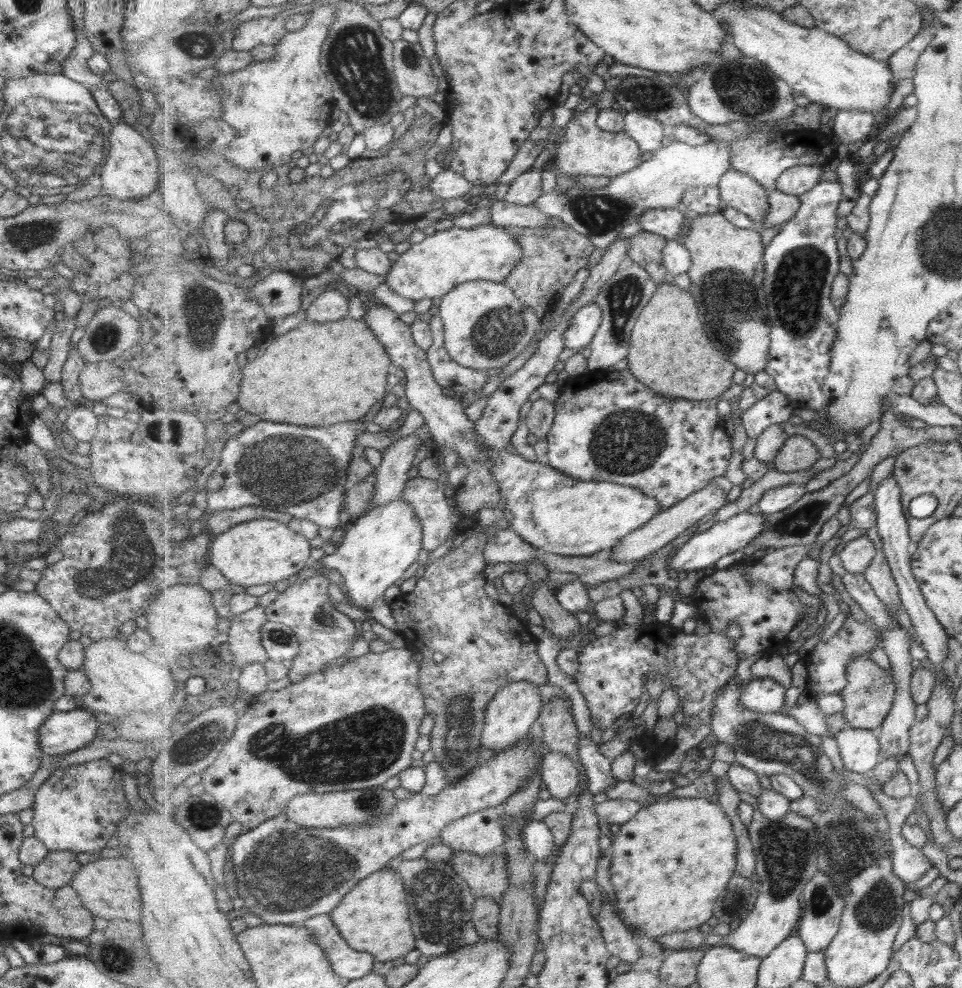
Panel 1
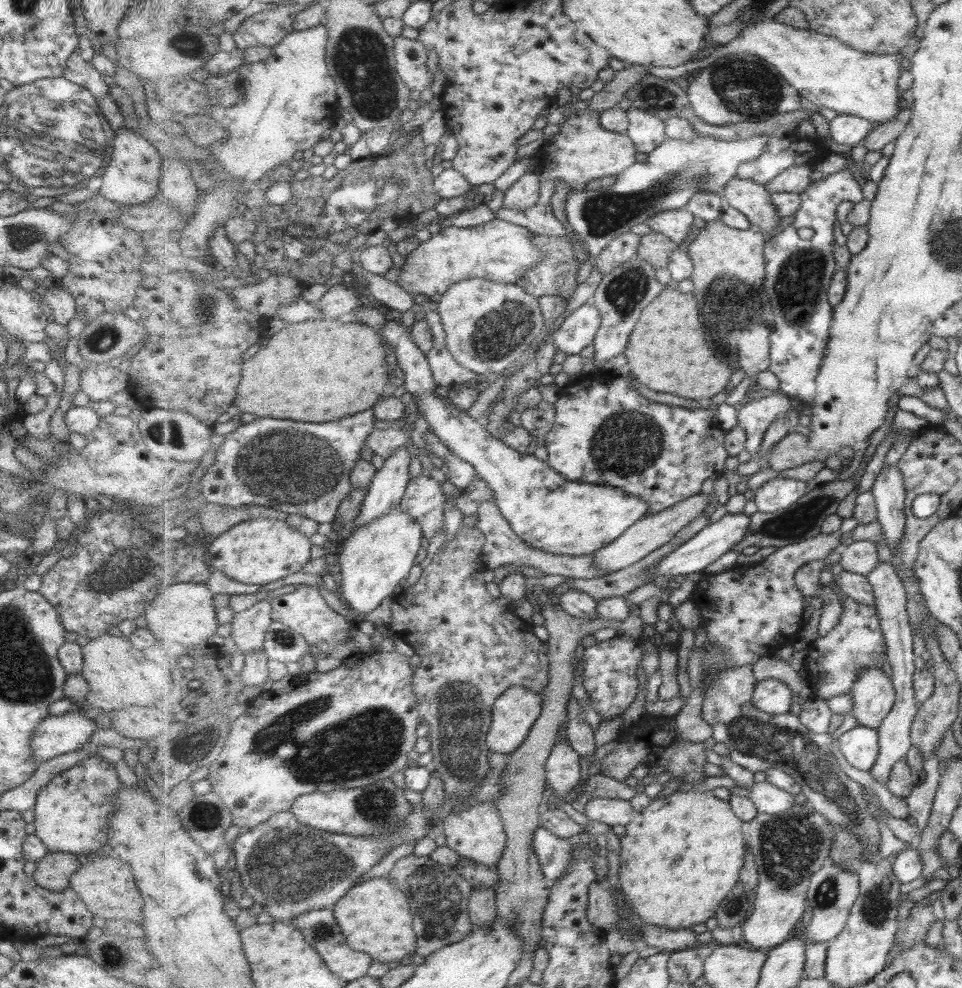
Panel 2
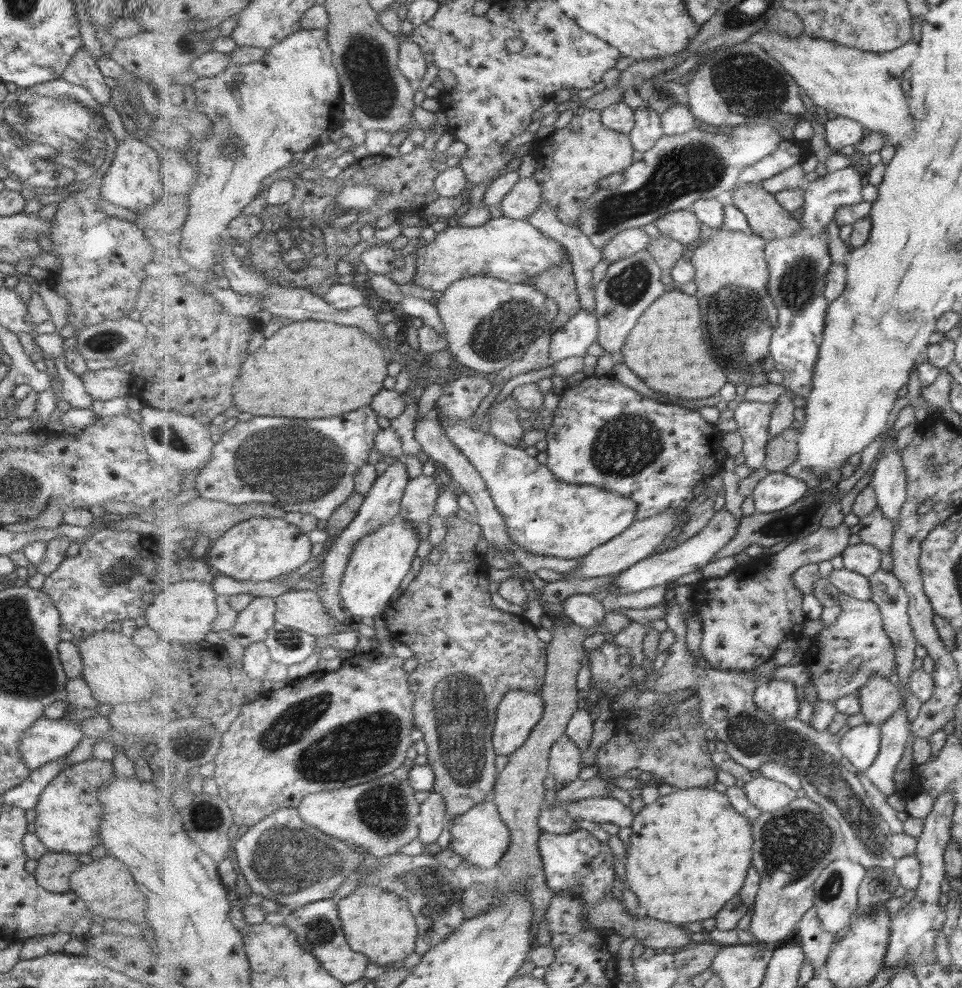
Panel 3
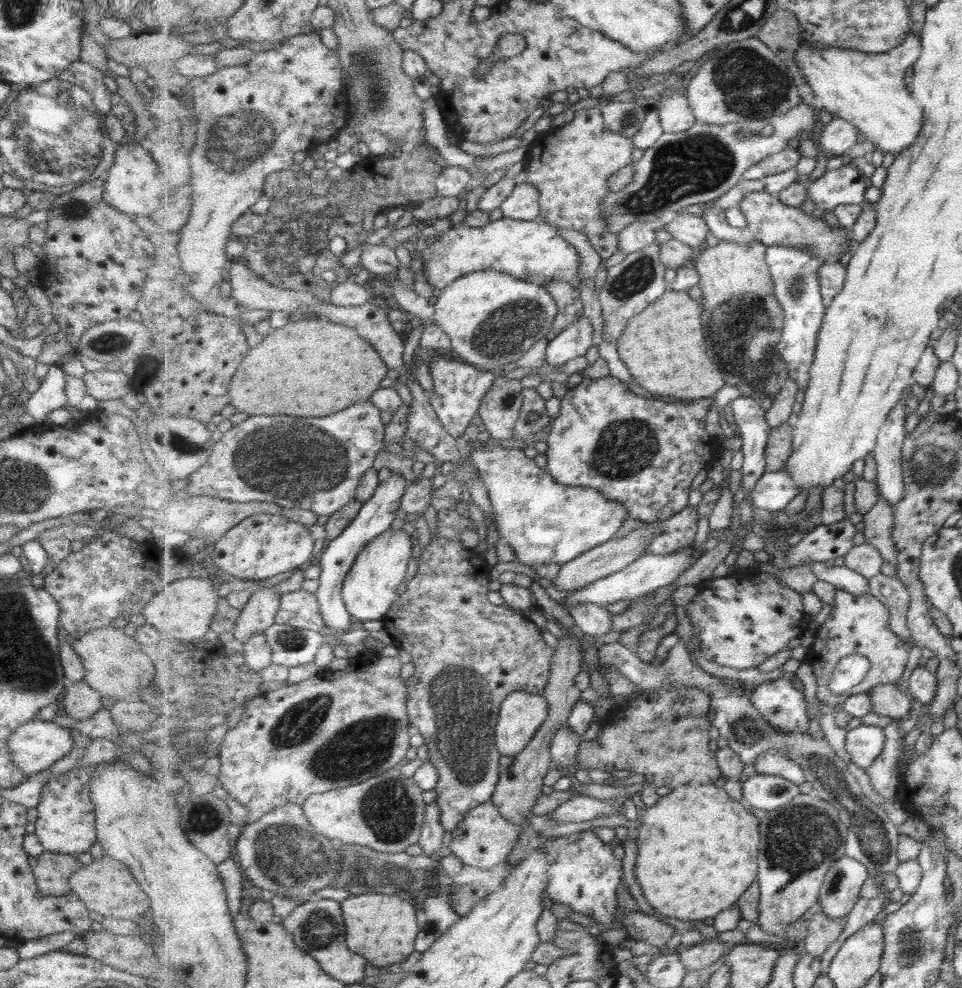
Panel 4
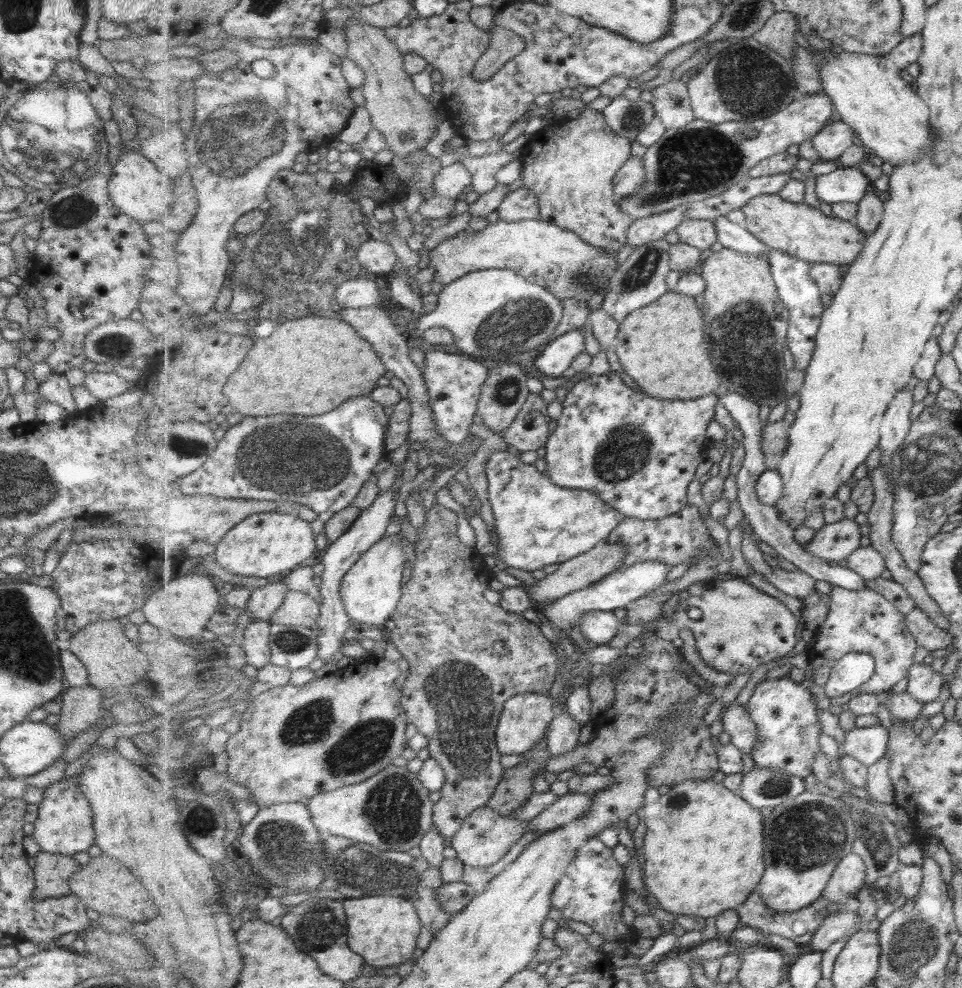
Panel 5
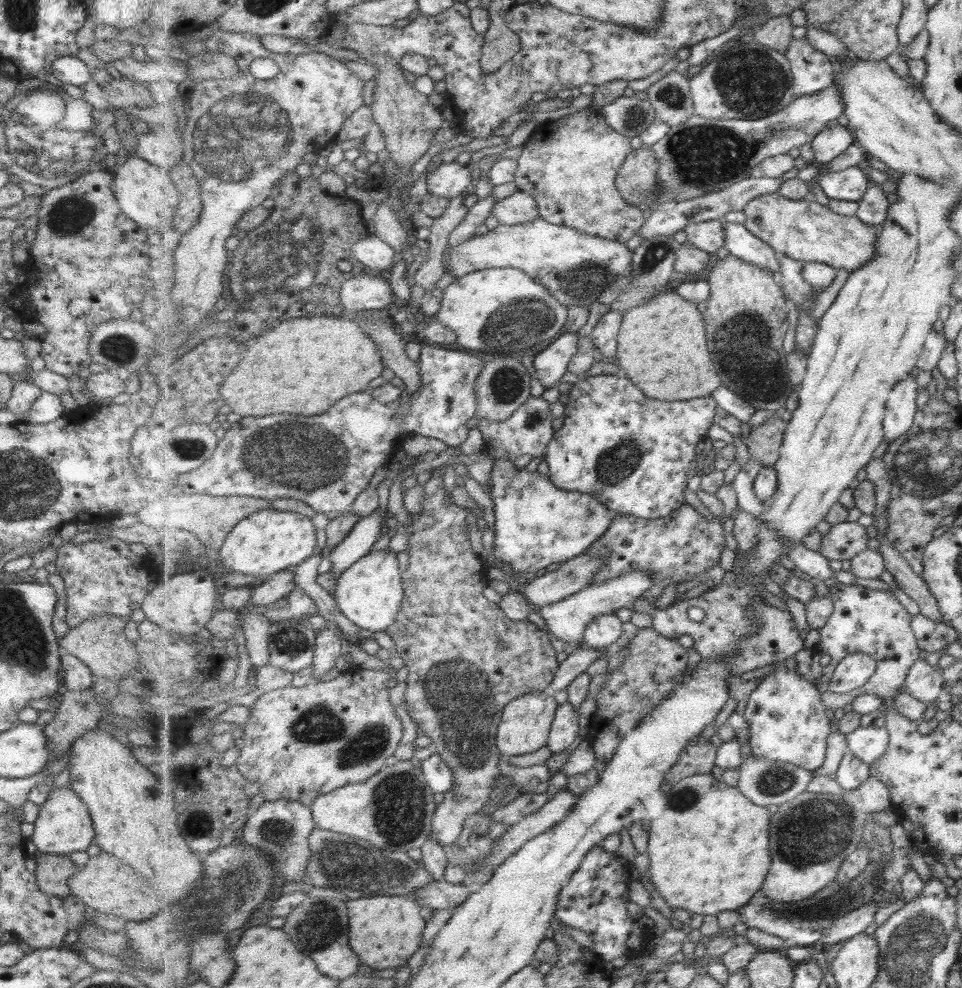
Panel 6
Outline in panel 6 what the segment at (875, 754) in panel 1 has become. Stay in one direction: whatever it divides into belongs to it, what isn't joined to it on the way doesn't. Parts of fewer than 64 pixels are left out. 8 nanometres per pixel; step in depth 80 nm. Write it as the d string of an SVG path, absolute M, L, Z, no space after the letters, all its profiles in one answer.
M886 726L859 727L845 734L845 738L847 751L870 765L881 759L890 746L890 732Z

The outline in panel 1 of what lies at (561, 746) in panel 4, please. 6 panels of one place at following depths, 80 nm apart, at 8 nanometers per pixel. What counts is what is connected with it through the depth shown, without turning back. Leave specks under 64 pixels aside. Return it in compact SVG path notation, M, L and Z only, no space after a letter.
M549 752L542 764L542 780L546 785L546 795L565 800L575 794L579 786L580 770L574 760L562 752Z

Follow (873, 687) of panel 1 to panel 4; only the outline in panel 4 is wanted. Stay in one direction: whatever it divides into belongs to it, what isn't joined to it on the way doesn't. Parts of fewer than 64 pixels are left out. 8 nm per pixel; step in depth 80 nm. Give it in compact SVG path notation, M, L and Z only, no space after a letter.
M883 684L873 688L868 694L872 702L872 712L881 716L903 719L913 706L913 699L909 694L903 694L894 684Z

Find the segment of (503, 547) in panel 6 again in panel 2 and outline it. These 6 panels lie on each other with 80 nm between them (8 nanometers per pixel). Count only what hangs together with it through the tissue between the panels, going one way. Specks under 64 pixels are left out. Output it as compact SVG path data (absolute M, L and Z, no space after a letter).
M384 311L387 320L380 334L386 338L392 362L405 374L406 391L419 399L420 412L435 429L435 435L439 435L441 442L459 458L469 462L489 484L502 515L525 544L559 555L595 555L647 515L648 504L640 496L625 492L623 488L567 480L547 462L518 452L493 437L482 420L471 418L459 410L457 405L447 400L447 396L439 398L435 394L438 381L434 379L427 353L419 348L412 331L401 325L396 315Z

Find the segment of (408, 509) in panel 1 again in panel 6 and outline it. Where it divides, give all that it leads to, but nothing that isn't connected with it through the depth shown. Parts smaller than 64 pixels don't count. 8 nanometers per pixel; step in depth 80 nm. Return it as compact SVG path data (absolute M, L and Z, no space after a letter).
M390 550L370 552L338 578L334 592L339 608L349 620L362 629L387 633L388 628L398 620L405 598L397 554Z

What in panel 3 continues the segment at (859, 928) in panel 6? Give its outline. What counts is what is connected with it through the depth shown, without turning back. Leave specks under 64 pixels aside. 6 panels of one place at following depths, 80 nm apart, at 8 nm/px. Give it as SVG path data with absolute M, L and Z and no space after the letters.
M816 907L811 908L798 923L797 939L806 954L806 961L821 971L824 970L834 949L836 938L835 933L829 933L823 929Z

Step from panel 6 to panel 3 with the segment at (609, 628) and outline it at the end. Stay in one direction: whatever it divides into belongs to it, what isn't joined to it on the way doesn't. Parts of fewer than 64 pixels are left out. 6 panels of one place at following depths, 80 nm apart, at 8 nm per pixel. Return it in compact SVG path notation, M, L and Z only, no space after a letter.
M586 594L570 596L563 603L563 614L585 628L596 628L606 618L608 611L598 599Z

